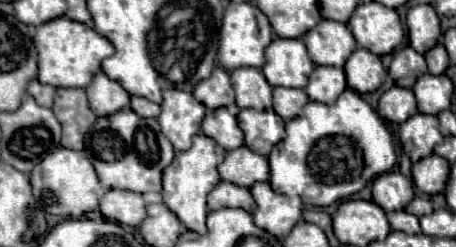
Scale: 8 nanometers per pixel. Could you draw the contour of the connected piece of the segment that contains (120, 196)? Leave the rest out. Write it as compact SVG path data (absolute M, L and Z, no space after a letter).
M108 190L100 200L100 212L108 220L116 220L126 226L140 226L146 218L146 202L138 192Z

